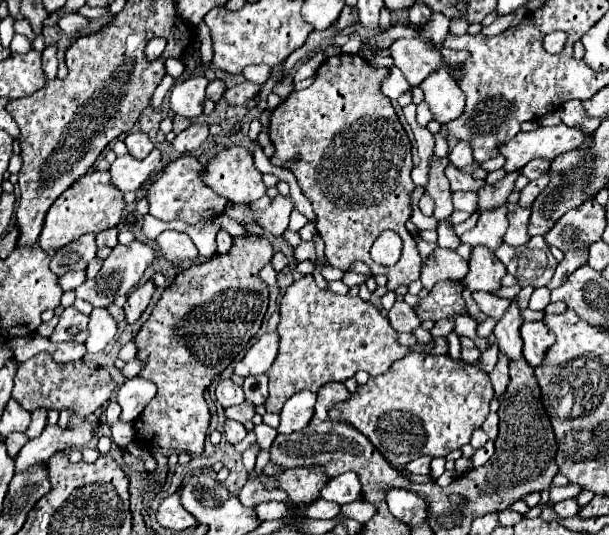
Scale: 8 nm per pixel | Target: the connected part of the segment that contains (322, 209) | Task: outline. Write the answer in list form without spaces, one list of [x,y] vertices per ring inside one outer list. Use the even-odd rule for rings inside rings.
[[[338,54],[326,58],[326,62],[318,68],[316,80],[312,86],[300,92],[292,92],[282,104],[278,104],[270,116],[270,140],[276,148],[274,158],[270,160],[274,166],[284,166],[284,162],[292,162],[294,156],[300,156],[300,162],[292,164],[292,172],[304,192],[304,196],[312,202],[314,212],[318,216],[316,230],[322,236],[326,248],[324,256],[330,266],[348,272],[354,262],[364,262],[372,268],[374,276],[384,274],[388,278],[388,290],[396,290],[402,284],[410,284],[420,278],[422,260],[418,256],[416,240],[406,230],[406,222],[412,216],[410,196],[414,192],[414,182],[410,172],[414,168],[410,154],[410,140],[406,130],[402,128],[390,98],[380,92],[380,82],[386,78],[388,70],[370,68],[370,64],[354,54]],[[384,230],[394,230],[404,242],[404,250],[400,260],[386,268],[376,262],[370,262],[370,246]]]

